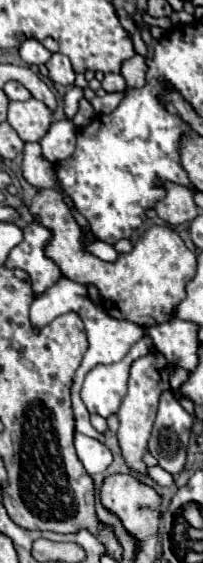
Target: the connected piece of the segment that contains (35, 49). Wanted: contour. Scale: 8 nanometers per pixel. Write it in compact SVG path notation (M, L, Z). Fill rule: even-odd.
M25 39L19 45L19 55L27 65L43 65L51 57L51 53L37 39Z

